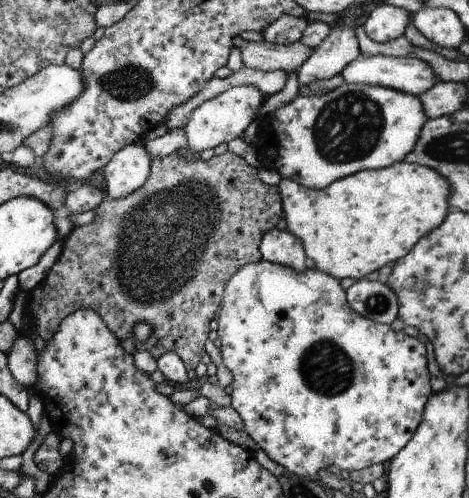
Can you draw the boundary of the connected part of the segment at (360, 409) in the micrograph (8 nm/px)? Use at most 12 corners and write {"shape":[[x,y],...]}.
{"shape":[[260,258],[217,320],[231,407],[289,473],[391,461],[424,343]]}

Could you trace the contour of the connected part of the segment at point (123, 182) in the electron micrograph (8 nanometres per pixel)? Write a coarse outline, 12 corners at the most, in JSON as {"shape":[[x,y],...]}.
{"shape":[[144,144],[126,145],[102,168],[112,199],[149,177]]}

